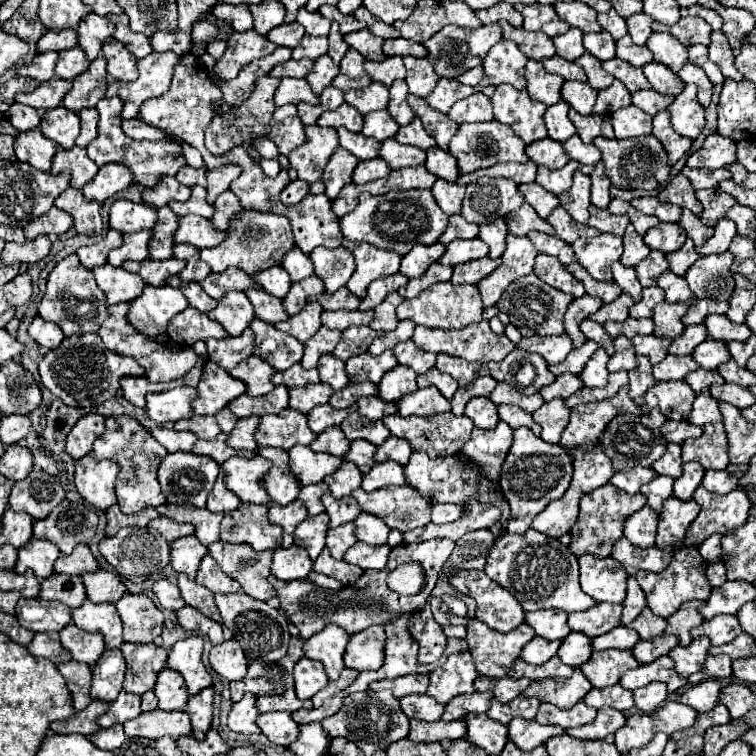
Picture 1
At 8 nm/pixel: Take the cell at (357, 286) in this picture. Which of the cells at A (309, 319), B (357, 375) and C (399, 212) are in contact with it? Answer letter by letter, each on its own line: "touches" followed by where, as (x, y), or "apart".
A: apart
B: apart
C: touches (373, 245)

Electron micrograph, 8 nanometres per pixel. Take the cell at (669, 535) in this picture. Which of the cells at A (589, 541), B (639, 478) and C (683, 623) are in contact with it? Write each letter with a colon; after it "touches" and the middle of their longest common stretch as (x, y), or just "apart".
A: apart
B: apart
C: apart

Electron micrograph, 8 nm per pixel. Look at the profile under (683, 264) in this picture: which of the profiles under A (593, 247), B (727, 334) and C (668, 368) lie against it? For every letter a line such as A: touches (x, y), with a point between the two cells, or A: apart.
A: apart
B: apart
C: apart

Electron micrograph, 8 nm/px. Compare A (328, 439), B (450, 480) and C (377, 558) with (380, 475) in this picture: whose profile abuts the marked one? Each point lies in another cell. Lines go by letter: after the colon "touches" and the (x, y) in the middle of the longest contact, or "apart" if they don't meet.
A: apart
B: touches (404, 475)
C: apart

